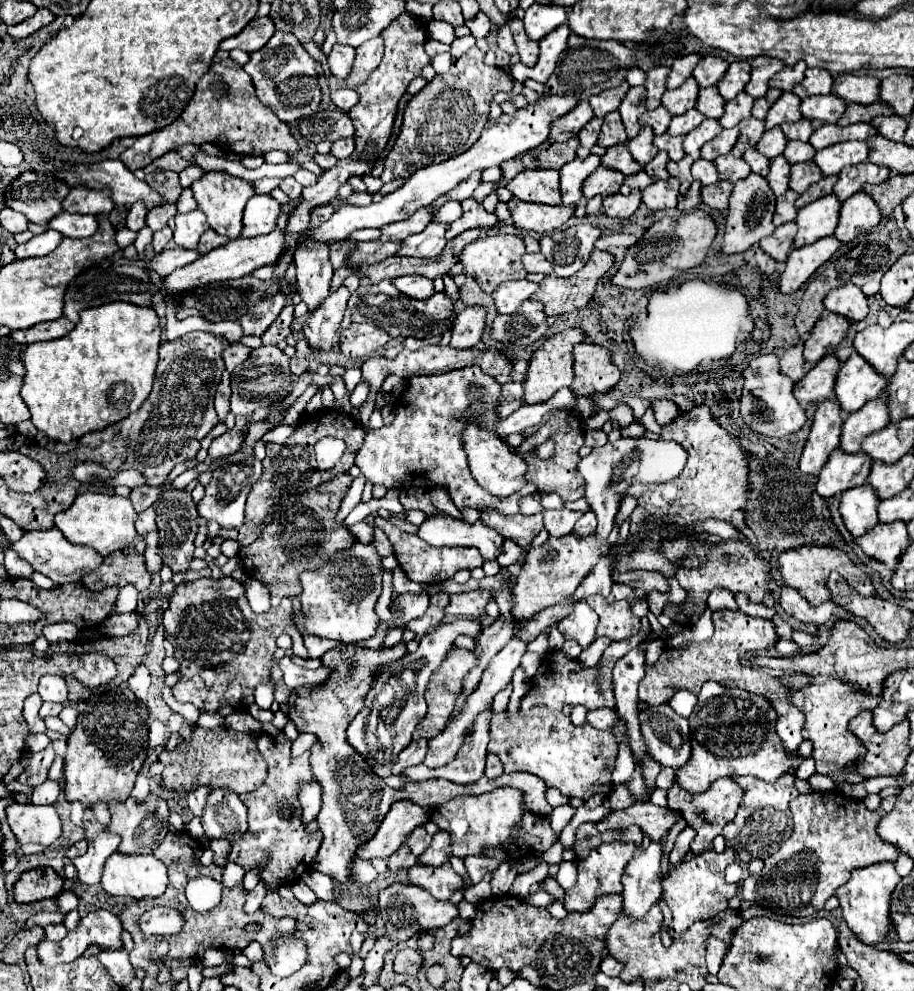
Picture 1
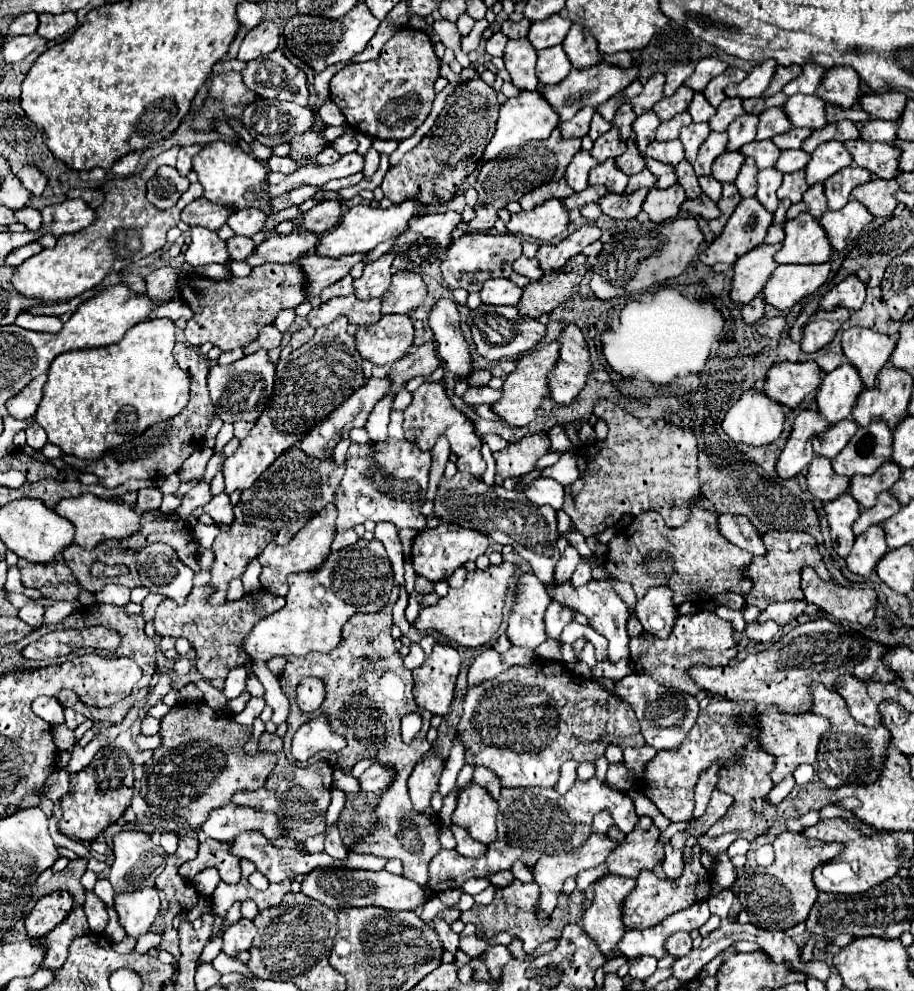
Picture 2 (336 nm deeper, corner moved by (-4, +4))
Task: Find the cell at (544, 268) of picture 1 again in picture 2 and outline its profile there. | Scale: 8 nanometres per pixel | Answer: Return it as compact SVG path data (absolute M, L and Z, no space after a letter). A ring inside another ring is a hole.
M520 256L520 258L514 262L514 270L516 270L518 274L530 278L532 282L538 282L538 280L544 276L544 272L542 272L542 268L540 268L540 264L538 264L536 258Z

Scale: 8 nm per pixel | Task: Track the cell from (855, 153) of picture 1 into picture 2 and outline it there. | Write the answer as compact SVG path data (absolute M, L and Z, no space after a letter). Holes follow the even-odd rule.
M836 140L824 142L812 152L812 158L806 166L806 180L808 180L808 184L824 182L826 178L830 178L832 174L836 174L838 170L842 170L850 164L852 164L852 156L844 148L844 144L840 144Z

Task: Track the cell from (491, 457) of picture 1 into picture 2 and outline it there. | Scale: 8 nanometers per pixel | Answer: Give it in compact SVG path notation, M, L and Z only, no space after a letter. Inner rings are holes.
M450 298L438 300L430 312L428 324L434 330L438 354L446 362L446 368L456 376L456 380L466 382L466 378L470 378L474 368L470 348L458 326L456 302Z

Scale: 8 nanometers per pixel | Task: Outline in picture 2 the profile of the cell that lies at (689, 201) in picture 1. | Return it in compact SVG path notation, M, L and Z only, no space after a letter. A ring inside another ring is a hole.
M700 194L696 200L686 200L680 208L682 208L682 212L702 216L706 220L712 220L712 218L720 216L720 210L718 210L716 202L712 202L706 194Z

